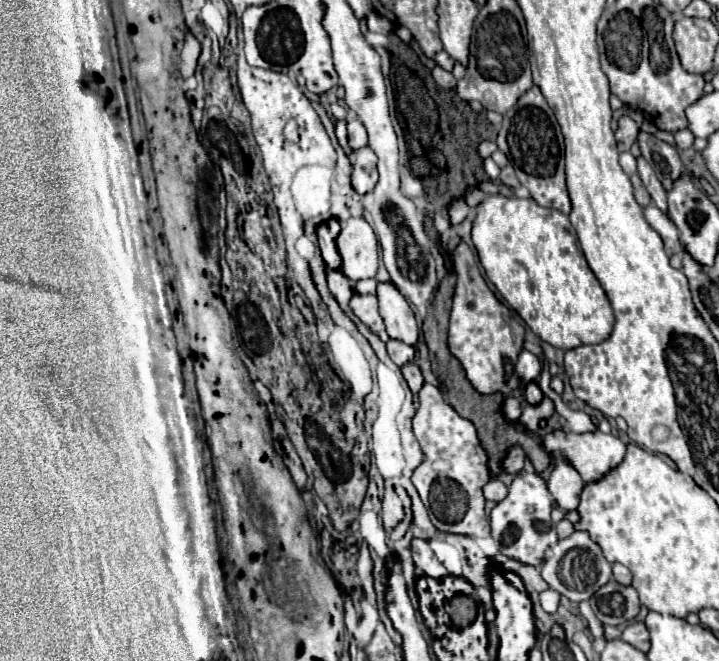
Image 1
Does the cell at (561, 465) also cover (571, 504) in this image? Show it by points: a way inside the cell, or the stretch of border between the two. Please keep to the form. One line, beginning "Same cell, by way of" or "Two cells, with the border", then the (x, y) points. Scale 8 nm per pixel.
Same cell, by way of (571, 485)

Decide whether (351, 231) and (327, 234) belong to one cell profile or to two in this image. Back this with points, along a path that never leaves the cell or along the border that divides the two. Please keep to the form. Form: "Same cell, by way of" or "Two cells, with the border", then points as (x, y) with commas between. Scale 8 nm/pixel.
Two cells, with the border (340, 269), (341, 256), (338, 252), (336, 240), (338, 239), (342, 224)

